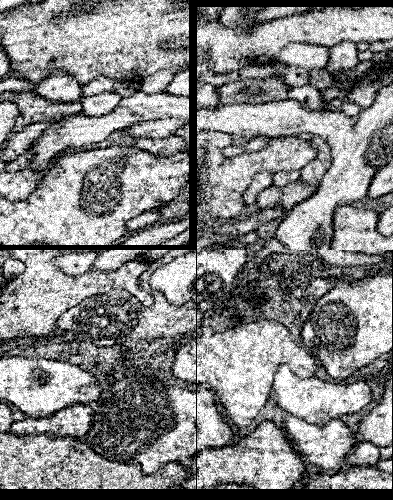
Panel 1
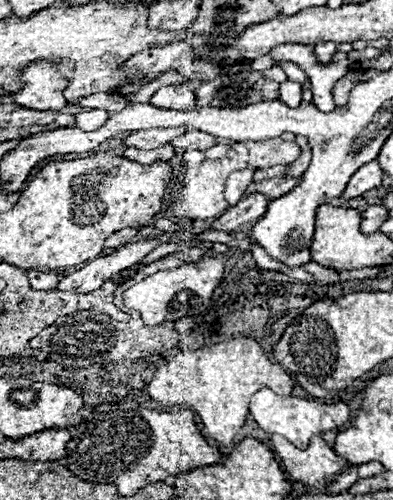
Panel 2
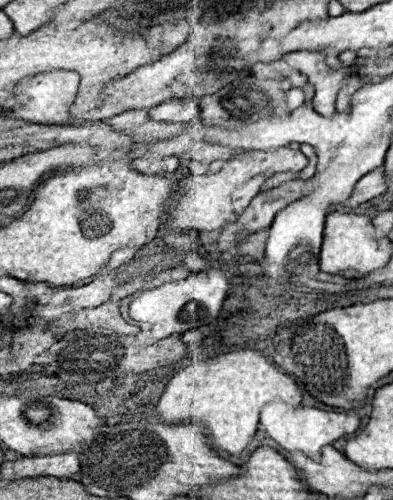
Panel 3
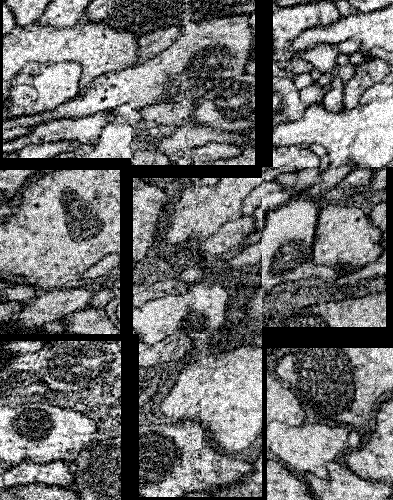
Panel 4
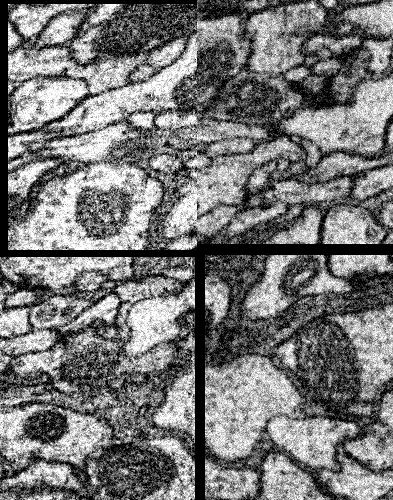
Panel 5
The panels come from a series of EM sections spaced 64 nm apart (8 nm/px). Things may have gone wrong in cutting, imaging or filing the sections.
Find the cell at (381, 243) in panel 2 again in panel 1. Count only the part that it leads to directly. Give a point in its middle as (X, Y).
(357, 245)

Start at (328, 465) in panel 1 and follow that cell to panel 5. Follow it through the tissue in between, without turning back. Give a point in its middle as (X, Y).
(354, 481)

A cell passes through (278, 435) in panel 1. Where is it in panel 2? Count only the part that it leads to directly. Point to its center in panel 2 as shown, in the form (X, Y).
(250, 477)

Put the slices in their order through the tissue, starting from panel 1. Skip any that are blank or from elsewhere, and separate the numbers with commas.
1, 2, 3, 4, 5

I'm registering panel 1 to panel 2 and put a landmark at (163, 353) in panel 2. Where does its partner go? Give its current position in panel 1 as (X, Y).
(185, 335)

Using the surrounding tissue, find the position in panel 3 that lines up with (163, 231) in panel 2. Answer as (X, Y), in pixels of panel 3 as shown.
(170, 243)

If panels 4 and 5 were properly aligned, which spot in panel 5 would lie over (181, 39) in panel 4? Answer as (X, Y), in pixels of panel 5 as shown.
(196, 45)

